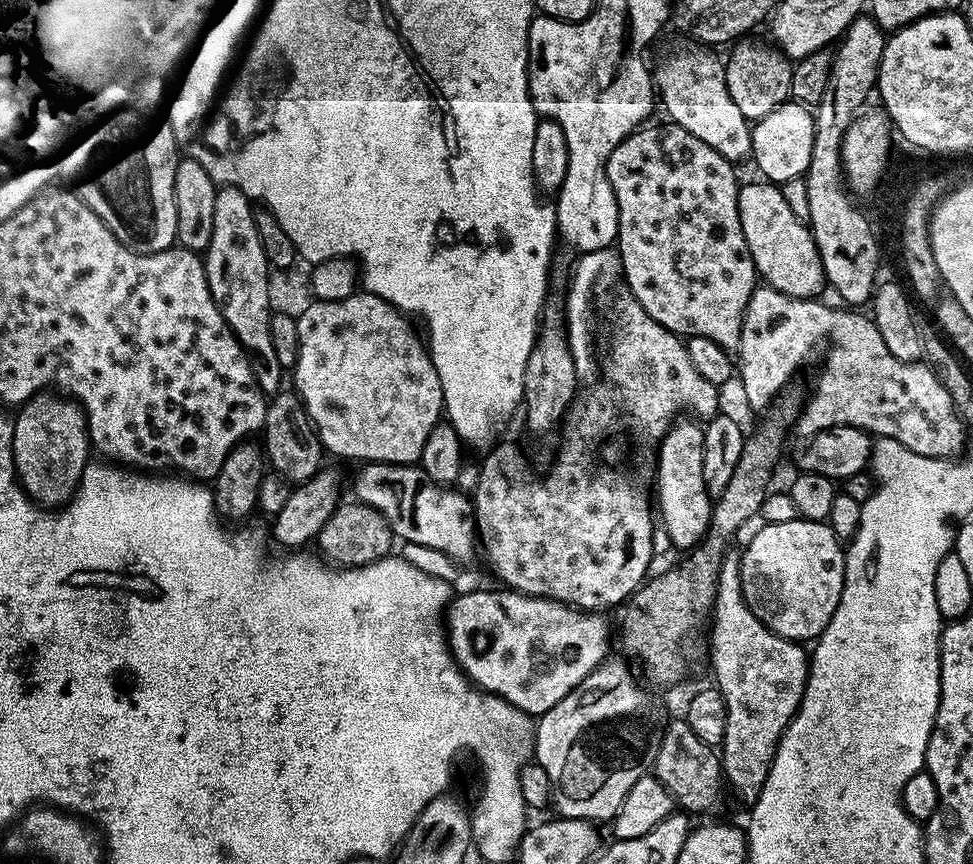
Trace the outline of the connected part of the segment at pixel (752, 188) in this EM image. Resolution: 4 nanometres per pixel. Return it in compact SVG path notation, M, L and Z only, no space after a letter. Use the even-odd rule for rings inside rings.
M757 180L739 187L738 212L743 237L755 264L757 275L765 285L799 300L813 299L825 287L821 266L811 229L792 212L779 185ZM765 279L765 280L764 280Z

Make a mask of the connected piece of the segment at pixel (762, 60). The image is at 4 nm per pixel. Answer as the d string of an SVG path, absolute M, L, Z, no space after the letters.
M748 42L737 43L731 49L733 52L726 56L726 90L730 90L730 98L734 98L734 106L738 106L744 119L755 122L766 118L766 114L770 114L791 97L794 64L775 46L763 48L760 44L744 43Z

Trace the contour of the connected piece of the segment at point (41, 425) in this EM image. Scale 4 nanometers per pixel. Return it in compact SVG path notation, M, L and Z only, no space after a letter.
M38 398L31 404L25 405L21 412L24 412L19 417L18 415L14 420L14 427L12 430L12 453L14 454L14 460L16 462L16 479L19 480L21 488L24 489L29 500L35 502L37 505L43 506L48 510L56 510L61 506L67 505L71 501L72 497L76 495L76 490L80 486L80 479L84 477L84 469L88 467L90 463L90 441L88 439L88 421L84 415L83 408L79 404L73 402L68 398L56 398L60 400L44 400L45 398Z

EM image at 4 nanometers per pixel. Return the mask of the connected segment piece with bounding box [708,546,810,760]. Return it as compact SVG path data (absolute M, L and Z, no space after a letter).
M730 546L726 550L726 554L722 558L722 566L718 570L718 582L716 583L716 599L710 613L710 624L712 620L712 641L709 642L708 648L712 651L712 672L716 675L715 687L724 698L725 704L725 732L724 738L738 738L738 744L750 744L754 746L754 760L773 760L776 756L776 747L780 745L780 735L787 730L789 722L795 716L796 710L800 705L800 698L804 693L804 683L808 680L808 665L810 656L807 651L803 652L801 645L795 640L787 640L778 634L774 634L770 629L761 625L760 619L754 615L748 608L748 604L744 601L744 595L740 592L742 584L740 582L740 557L741 549L736 546Z

